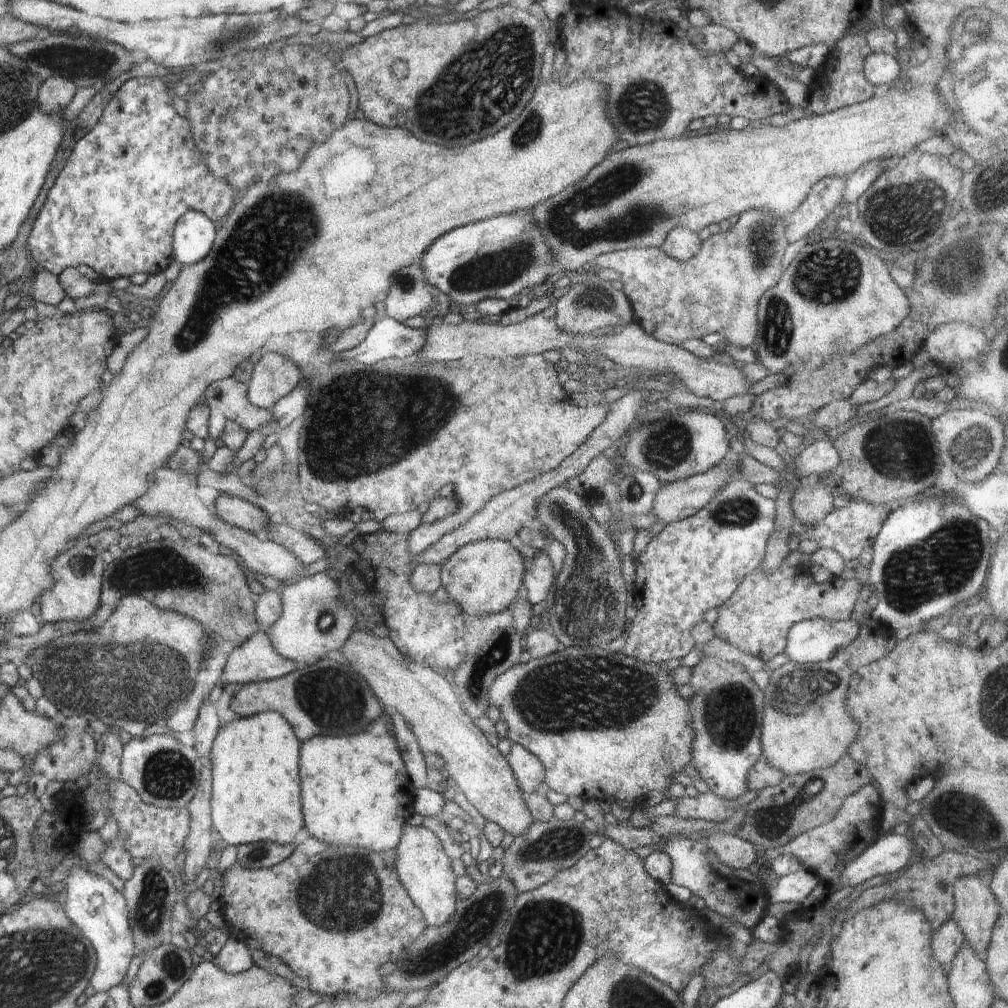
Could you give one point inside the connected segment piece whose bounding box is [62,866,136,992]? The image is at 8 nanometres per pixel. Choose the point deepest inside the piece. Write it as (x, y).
(99, 910)

